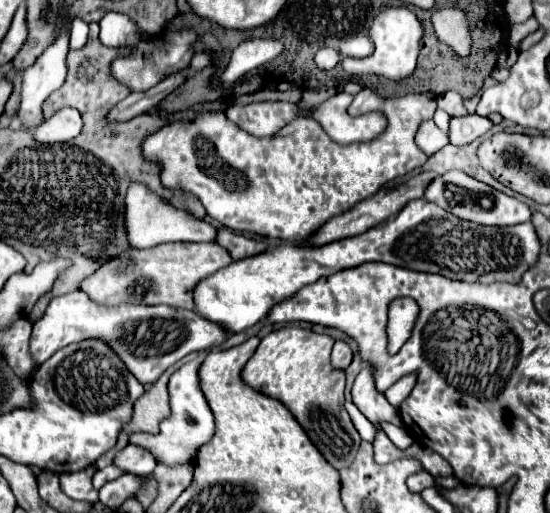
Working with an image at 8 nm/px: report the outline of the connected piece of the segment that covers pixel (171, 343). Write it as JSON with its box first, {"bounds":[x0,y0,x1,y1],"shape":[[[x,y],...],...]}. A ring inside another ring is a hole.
{"bounds":[30,290,228,384],"shape":[[[82,290],[68,292],[64,296],[54,296],[44,312],[44,316],[34,322],[30,350],[32,358],[40,364],[50,360],[58,350],[82,342],[82,340],[102,340],[112,352],[126,364],[126,368],[138,378],[140,384],[154,384],[164,370],[196,350],[206,350],[210,346],[220,346],[228,334],[216,328],[214,322],[202,318],[192,310],[180,310],[172,306],[146,306],[146,304],[98,304]]]}

